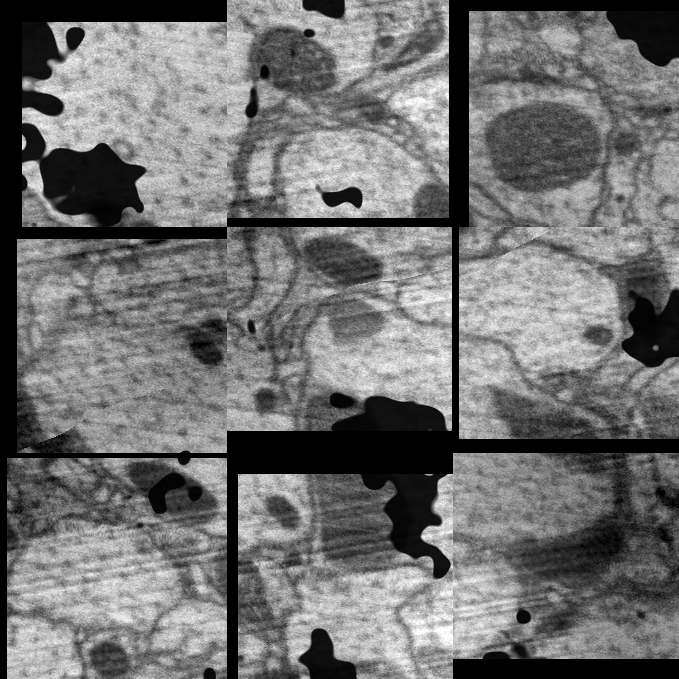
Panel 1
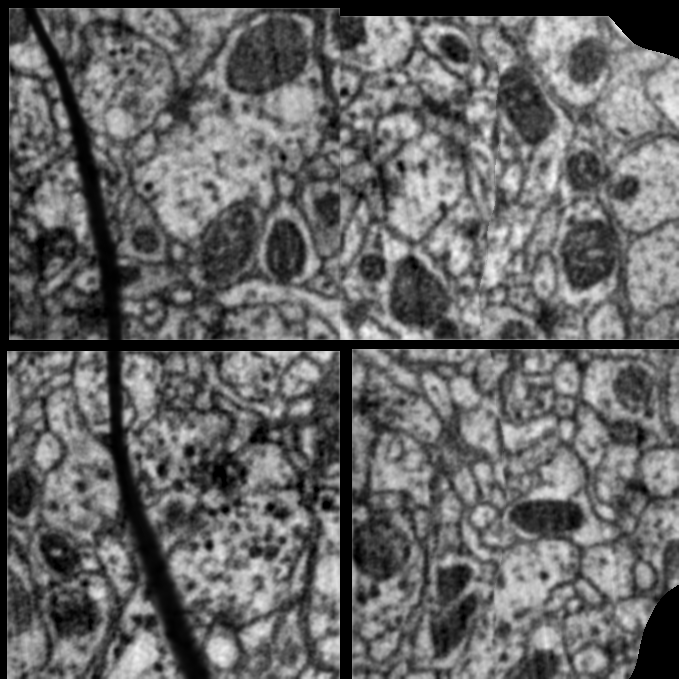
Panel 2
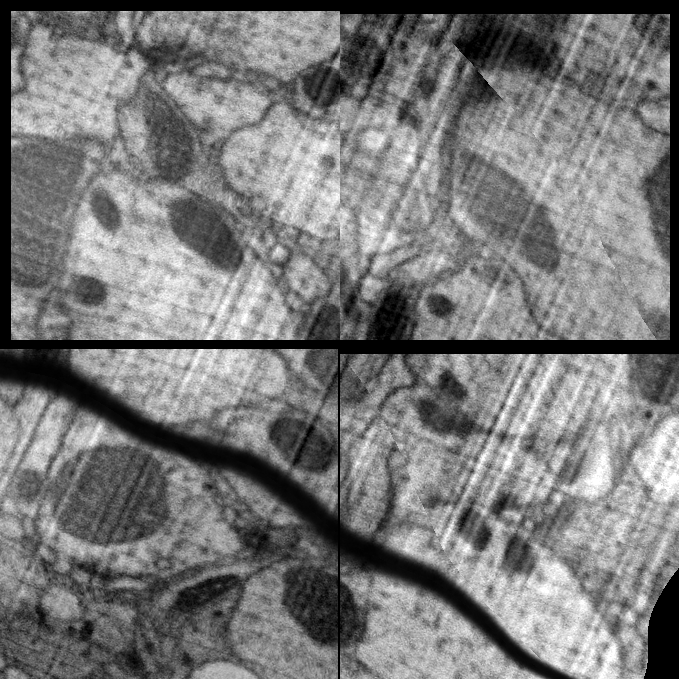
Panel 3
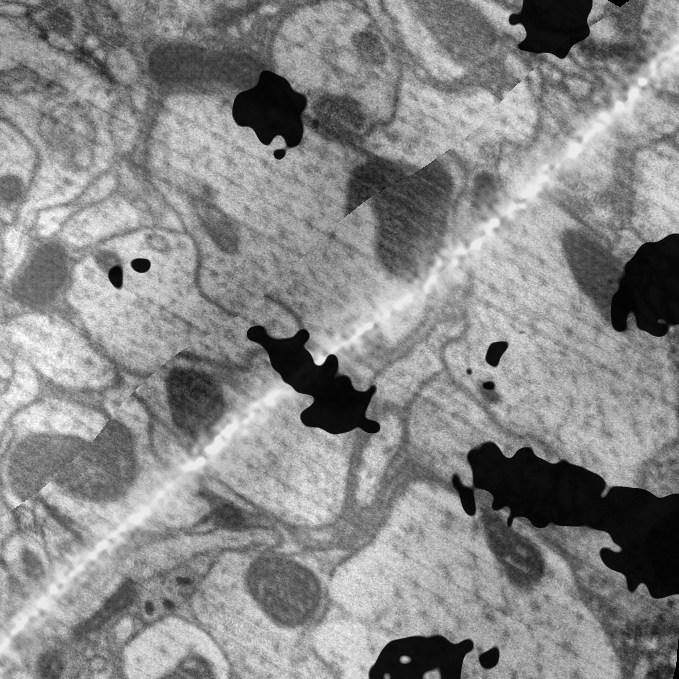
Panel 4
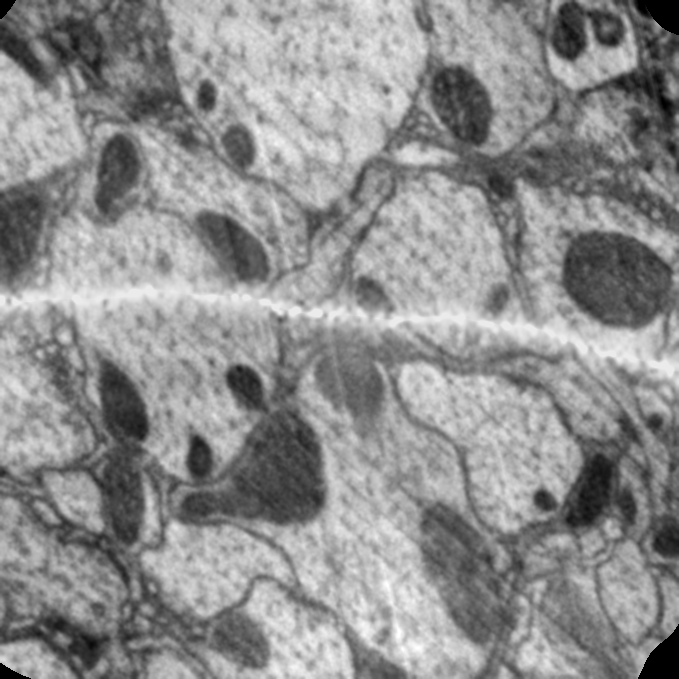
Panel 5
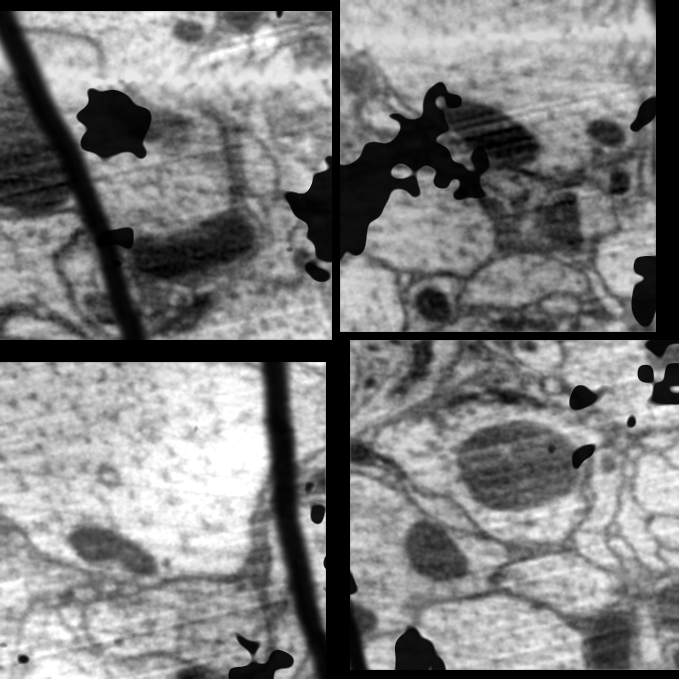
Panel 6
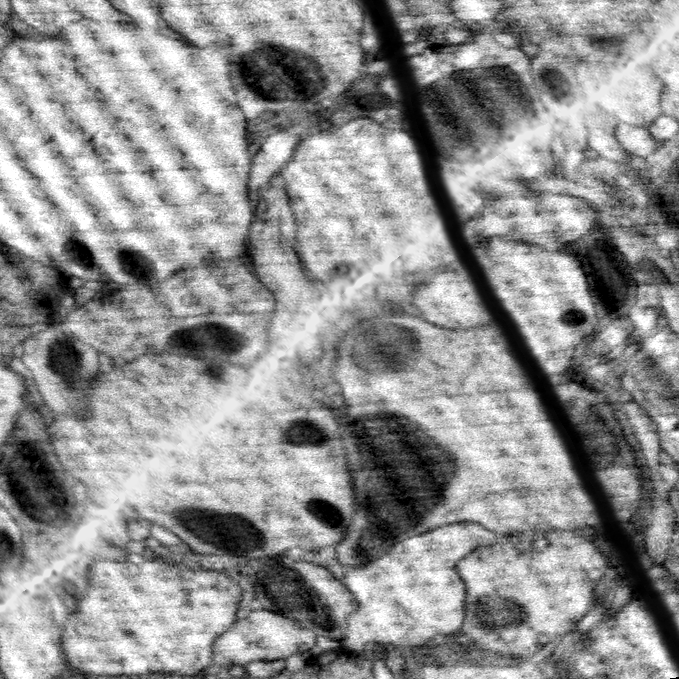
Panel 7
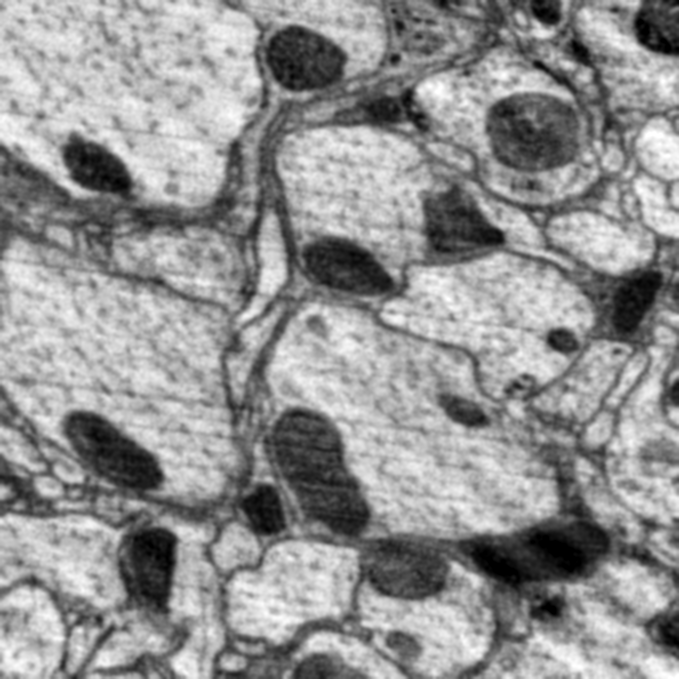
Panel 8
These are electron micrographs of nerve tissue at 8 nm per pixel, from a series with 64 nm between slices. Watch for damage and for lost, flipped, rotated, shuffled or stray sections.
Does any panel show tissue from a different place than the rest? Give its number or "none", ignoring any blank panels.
2

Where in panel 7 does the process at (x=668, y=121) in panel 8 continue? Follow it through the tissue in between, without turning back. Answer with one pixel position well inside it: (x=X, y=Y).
(x=634, y=97)

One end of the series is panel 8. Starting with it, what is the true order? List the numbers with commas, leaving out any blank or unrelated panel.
8, 4, 6, 1, 3, 7, 5

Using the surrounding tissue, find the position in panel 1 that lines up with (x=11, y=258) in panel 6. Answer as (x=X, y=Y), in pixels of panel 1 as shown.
(x=351, y=608)

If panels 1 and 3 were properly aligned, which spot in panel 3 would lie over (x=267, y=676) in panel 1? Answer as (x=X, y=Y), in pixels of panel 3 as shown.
(x=171, y=56)

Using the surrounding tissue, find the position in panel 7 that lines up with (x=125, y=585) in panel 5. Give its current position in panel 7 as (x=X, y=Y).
(x=369, y=661)

